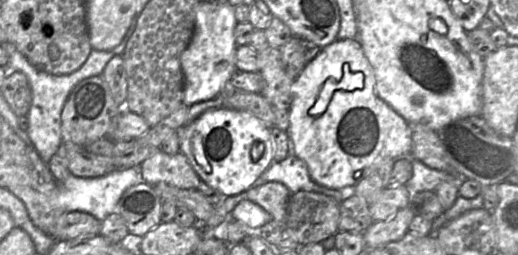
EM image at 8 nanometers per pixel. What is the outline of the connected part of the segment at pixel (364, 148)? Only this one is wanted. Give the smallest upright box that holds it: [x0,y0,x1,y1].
[288,39,412,190]

